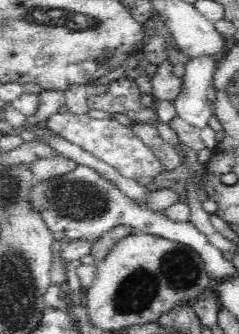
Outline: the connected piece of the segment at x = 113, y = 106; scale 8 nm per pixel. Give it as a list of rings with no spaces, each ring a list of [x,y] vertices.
[[[120,77],[108,83],[106,93],[91,93],[87,97],[87,103],[90,110],[100,110],[109,114],[120,113],[127,115],[132,122],[156,125],[159,119],[157,111],[144,103],[140,93],[135,81]]]

